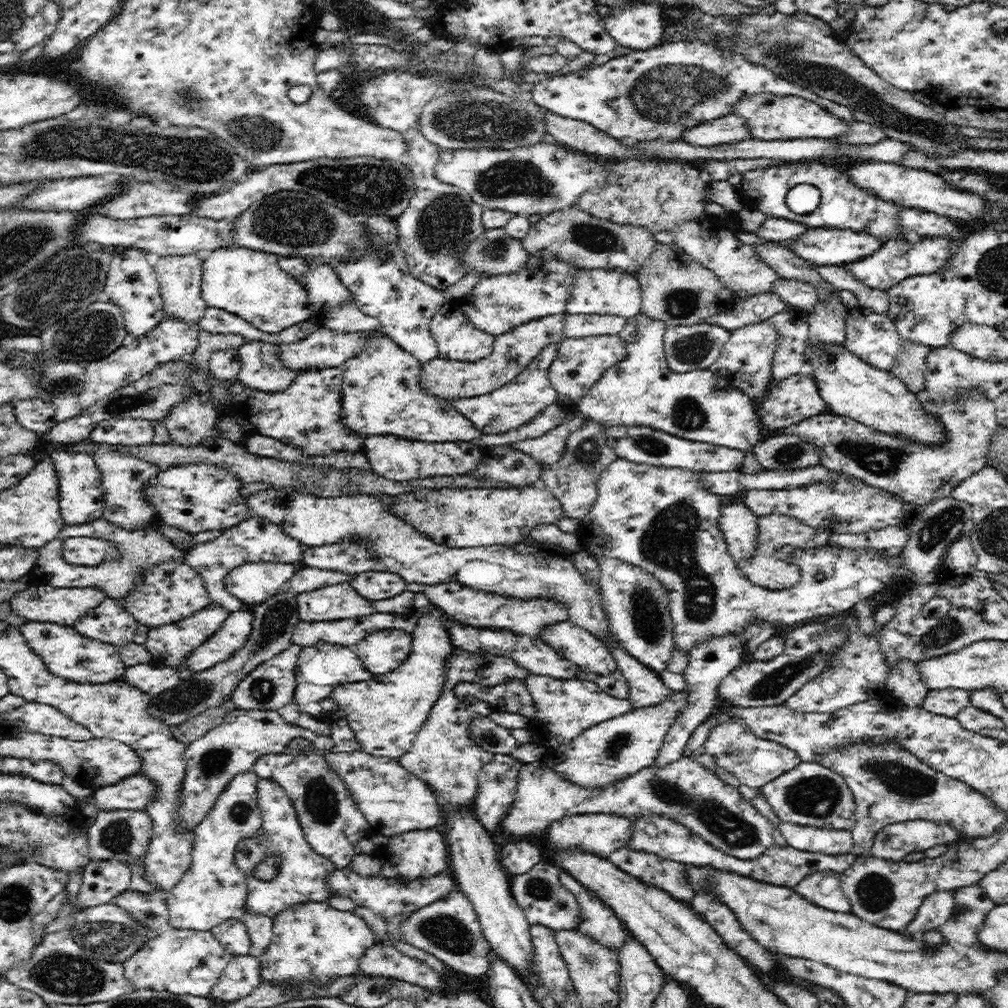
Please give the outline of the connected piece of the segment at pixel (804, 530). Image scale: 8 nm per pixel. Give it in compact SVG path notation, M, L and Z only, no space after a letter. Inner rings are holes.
M772 513L761 516L759 517L759 526L758 545L760 548L758 548L758 554L756 554L756 558L748 562L740 562L740 571L750 581L772 591L784 590L796 586L800 582L800 570L794 564L780 559L780 548L792 546L800 549L812 549L829 542L830 533L826 529L812 527L791 514Z

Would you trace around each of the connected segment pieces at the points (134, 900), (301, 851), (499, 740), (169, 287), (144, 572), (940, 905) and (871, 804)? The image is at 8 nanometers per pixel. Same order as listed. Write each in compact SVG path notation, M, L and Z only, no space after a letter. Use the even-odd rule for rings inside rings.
M128 888L117 895L114 902L141 920L154 932L169 920L165 898L164 891L156 890L144 894Z
M260 779L257 784L257 803L262 812L263 829L265 837L260 841L256 837L250 840L242 840L235 846L234 864L242 871L246 883L246 896L244 896L244 908L242 916L264 915L275 919L283 910L291 909L296 905L309 902L328 903L328 899L334 894L331 889L331 878L337 871L337 866L325 856L312 850L310 843L305 839L305 834L299 819L297 818L294 801L279 782L272 779ZM268 848L273 848L281 858L280 874L268 882L260 880L253 875L253 868L258 864L260 858L266 854Z
M489 714L472 716L466 726L466 735L472 743L493 755L511 753L517 747L509 730L496 724Z
M196 253L187 255L168 255L160 257L154 265L158 282L161 286L161 295L164 299L166 315L172 318L181 318L186 322L199 320L208 308L208 303L202 298L203 261Z
M104 517L92 522L72 525L66 523L64 529L59 532L59 536L52 540L44 548L40 548L40 558L30 572L35 575L37 582L53 586L54 589L78 589L78 588L98 588L111 600L121 600L128 598L136 587L152 572L156 566L164 564L186 564L187 554L182 550L177 550L168 538L164 538L160 532L153 531L149 527L145 529L127 530L116 525L114 522L106 520ZM80 535L96 536L100 538L112 539L118 547L125 548L125 555L120 562L110 562L102 564L96 568L88 566L76 566L67 563L64 557L65 537Z
M934 890L924 896L916 918L908 928L908 934L926 932L944 924L955 910L955 890Z
M872 736L872 738L860 738L856 742L848 744L838 744L838 746L828 746L826 750L816 755L816 763L824 768L833 770L840 774L850 787L855 798L855 825L851 828L853 838L854 858L864 856L869 853L872 838L878 830L904 820L940 820L953 824L967 839L986 837L992 834L1006 819L1006 814L1001 814L992 802L988 801L982 793L972 789L961 780L946 776L934 770L928 763L918 758L910 752L898 738L888 738L887 736Z

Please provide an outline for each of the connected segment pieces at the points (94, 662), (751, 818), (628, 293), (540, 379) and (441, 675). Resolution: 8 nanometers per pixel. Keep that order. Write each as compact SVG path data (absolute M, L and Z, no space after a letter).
M30 621L20 629L28 644L44 659L48 669L61 678L78 682L108 683L122 680L127 670L117 647L88 638L74 627Z
M686 754L667 767L648 767L622 782L594 790L560 779L539 761L526 763L519 774L514 802L496 831L516 838L538 836L562 818L600 813L613 813L629 820L649 813L660 814L684 823L710 846L742 860L758 858L775 845L770 821L755 810L750 799L738 787L722 781L714 770L702 766L694 755Z
M622 268L568 270L568 300L565 311L570 314L613 314L626 319L641 312L642 289L635 274L629 274Z
M554 343L544 346L526 366L518 370L518 374L510 382L506 382L500 388L482 396L454 401L453 405L482 435L506 434L524 426L526 422L532 422L545 408L558 403L557 390L552 386L548 376L548 368L557 355L556 348L557 345Z
M429 602L428 609L417 616L412 630L412 648L408 658L393 672L373 680L344 683L331 690L334 705L342 709L363 749L378 756L401 757L412 746L420 726L427 721L436 701L442 696L448 662L455 646L451 639L450 618L438 605Z

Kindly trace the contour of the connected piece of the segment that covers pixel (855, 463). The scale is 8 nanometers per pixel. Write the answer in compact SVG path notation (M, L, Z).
M972 395L969 399L964 397L956 402L936 403L928 405L928 409L935 411L937 417L944 423L949 441L941 447L926 449L908 441L900 441L898 438L889 437L886 433L872 430L862 423L850 417L841 417L831 412L814 415L805 421L779 429L777 432L793 432L810 442L815 442L821 448L821 464L829 470L838 470L853 474L856 478L877 486L882 490L889 490L912 505L930 504L937 498L952 497L955 490L967 478L974 477L989 464L989 452L992 439L1000 428L993 402L982 395Z

